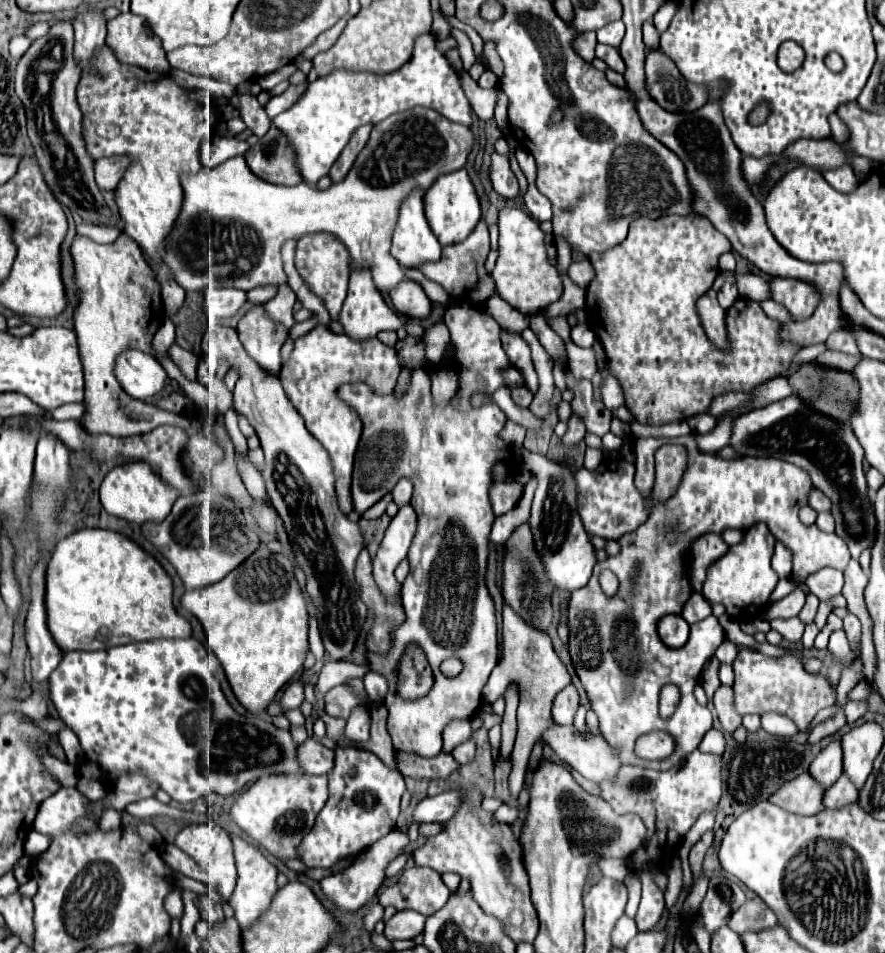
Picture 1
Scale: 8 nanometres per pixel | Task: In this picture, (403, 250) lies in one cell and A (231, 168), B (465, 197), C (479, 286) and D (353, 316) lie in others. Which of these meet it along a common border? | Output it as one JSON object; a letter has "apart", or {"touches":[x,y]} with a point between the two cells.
{"A":{"touches":[395,226]},"B":{"touches":[428,223]},"C":{"touches":[433,261]},"D":"apart"}

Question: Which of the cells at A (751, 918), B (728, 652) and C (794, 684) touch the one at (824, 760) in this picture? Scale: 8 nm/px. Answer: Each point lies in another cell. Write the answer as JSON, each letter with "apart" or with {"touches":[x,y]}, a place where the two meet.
{"A":"apart","B":"apart","C":"apart"}

